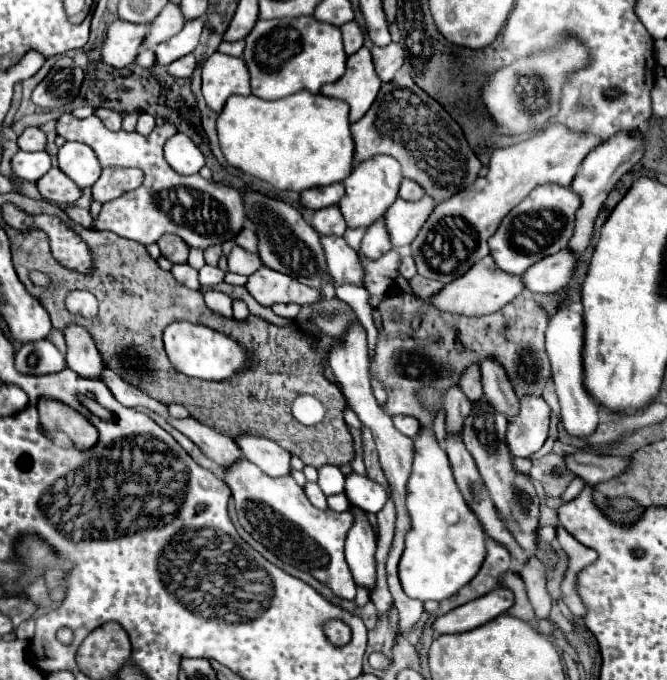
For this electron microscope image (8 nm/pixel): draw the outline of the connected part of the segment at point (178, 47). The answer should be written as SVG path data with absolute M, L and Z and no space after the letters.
M203 18L189 20L189 22L185 22L183 30L177 36L169 38L167 42L157 44L157 48L155 48L157 66L167 66L167 64L191 54L195 50L195 46L199 44L201 28L203 28Z

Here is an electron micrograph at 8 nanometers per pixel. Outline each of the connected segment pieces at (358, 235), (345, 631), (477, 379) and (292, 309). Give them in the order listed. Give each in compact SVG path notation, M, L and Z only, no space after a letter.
M357 228L357 230L347 230L347 232L343 234L343 238L345 238L345 242L347 242L353 250L359 250L359 244L361 244L363 234L365 234L365 230L363 230L363 228Z
M330 620L325 624L325 634L335 646L344 646L351 639L350 627L340 620Z
M471 364L471 366L467 366L467 370L463 370L461 388L463 388L463 392L469 396L469 400L471 400L471 402L475 402L475 400L479 400L479 398L483 396L481 370L479 370L479 366Z
M275 304L275 306L271 306L271 310L275 314L279 314L279 316L283 316L283 318L291 318L293 320L299 314L301 306L295 306L295 304Z

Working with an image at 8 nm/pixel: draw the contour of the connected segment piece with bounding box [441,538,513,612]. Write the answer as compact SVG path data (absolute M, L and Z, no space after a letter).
M485 538L485 546L487 546L487 556L485 556L485 562L483 562L481 570L477 572L477 576L467 586L463 586L453 598L443 600L441 612L449 612L461 604L467 604L475 598L481 598L483 594L495 590L503 572L507 572L513 566L513 558L511 558L509 550L505 550L503 544L495 544L493 538Z

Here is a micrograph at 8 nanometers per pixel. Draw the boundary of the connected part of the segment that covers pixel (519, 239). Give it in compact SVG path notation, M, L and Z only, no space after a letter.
M557 184L537 186L501 220L497 232L489 238L491 258L503 272L517 276L523 274L537 260L567 248L567 242L573 234L577 208L579 208L579 196L573 190Z

